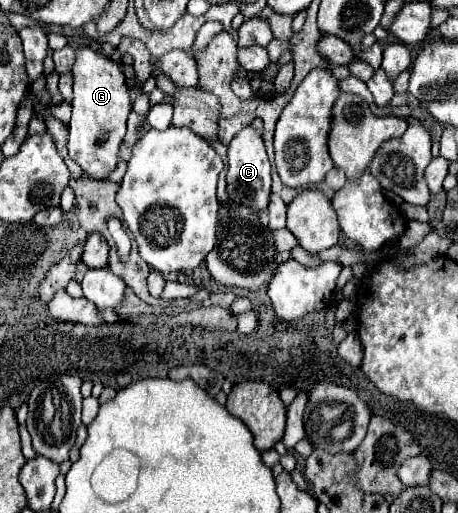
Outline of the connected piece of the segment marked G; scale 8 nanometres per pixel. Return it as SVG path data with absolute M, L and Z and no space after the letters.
M79 47L75 51L73 65L73 115L69 121L69 155L93 181L103 181L115 171L119 163L119 147L125 137L125 123L131 113L131 99L127 93L127 81L121 65L93 51L91 47Z

